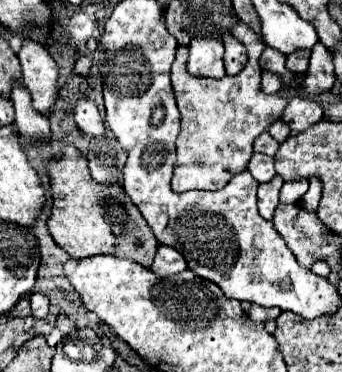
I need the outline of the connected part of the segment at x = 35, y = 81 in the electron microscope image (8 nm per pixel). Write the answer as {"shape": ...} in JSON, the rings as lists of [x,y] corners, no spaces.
{"shape":[[[26,38],[18,54],[22,64],[22,82],[32,94],[32,106],[44,116],[54,112],[54,102],[58,98],[58,66],[44,46],[36,40]]]}

